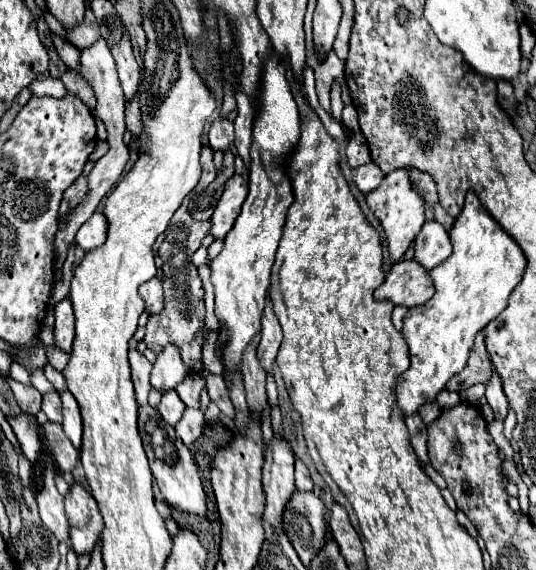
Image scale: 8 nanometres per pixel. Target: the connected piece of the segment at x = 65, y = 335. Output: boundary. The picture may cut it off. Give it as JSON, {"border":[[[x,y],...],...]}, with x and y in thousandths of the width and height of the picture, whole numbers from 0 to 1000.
{"border":[[[118,526],[103,537],[99,586],[103,586],[103,607],[129,621],[136,589],[140,589],[140,554],[136,554],[136,537],[129,526]]]}

